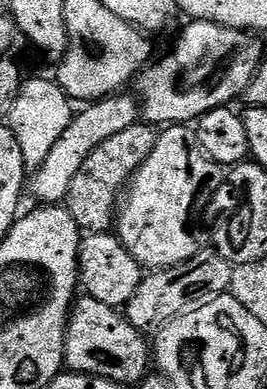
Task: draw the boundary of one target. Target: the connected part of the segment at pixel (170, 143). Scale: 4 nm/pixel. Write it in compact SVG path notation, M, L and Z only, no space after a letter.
M171 124L164 130L167 131L164 134L162 131L156 137L153 152L149 152L134 178L130 179L125 197L117 210L117 236L123 241L125 248L129 248L139 265L151 270L164 270L166 266L184 262L201 249L201 242L195 235L195 217L210 204L211 197L219 190L219 185L225 182L224 167L218 166L203 151L199 137L190 125Z

